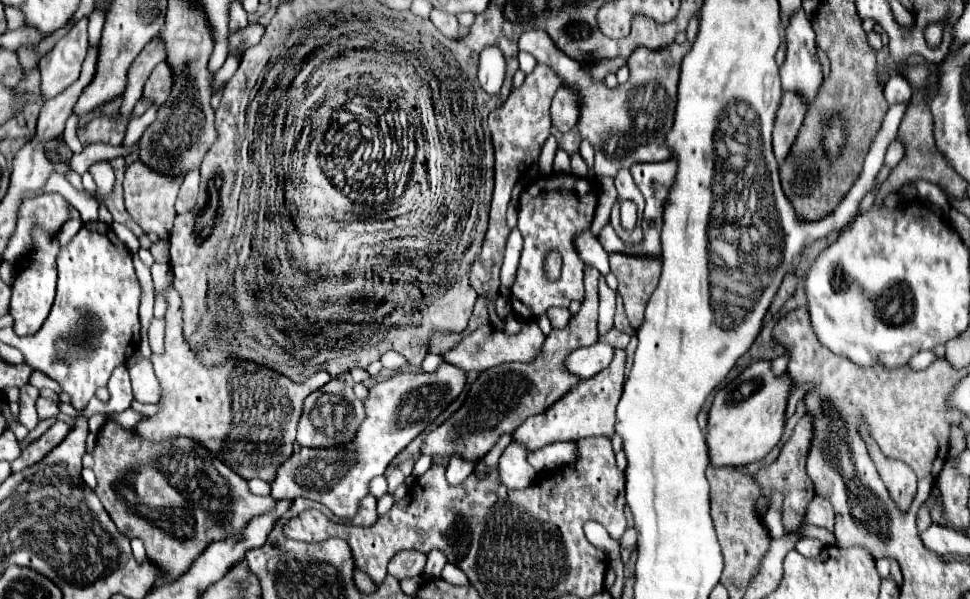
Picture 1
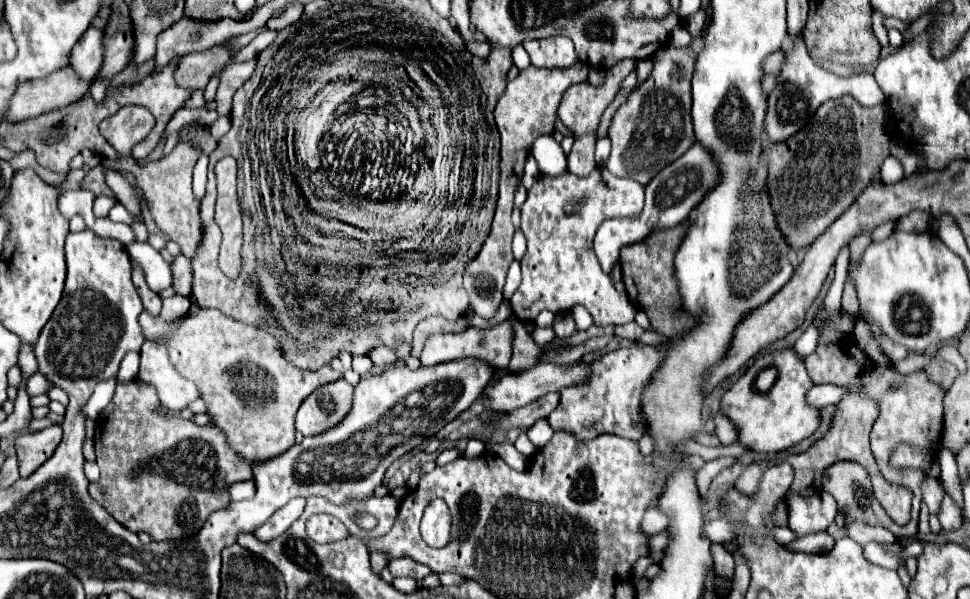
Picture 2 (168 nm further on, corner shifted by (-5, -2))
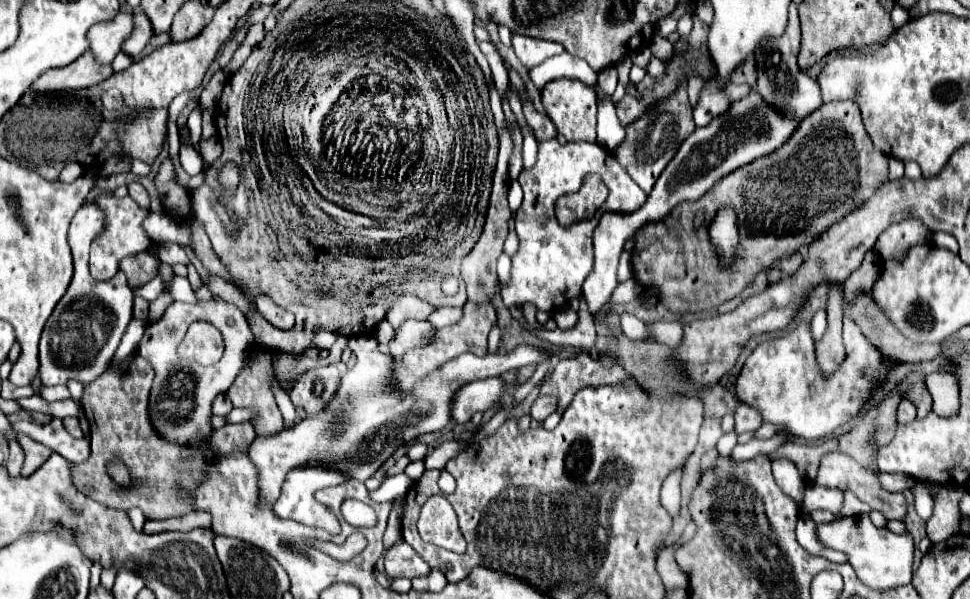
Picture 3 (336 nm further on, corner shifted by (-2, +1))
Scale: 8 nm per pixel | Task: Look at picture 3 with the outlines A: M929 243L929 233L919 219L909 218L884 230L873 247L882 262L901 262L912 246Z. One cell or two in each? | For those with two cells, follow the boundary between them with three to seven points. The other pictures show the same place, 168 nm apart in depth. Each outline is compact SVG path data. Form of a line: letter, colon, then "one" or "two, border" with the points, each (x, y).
A: one

